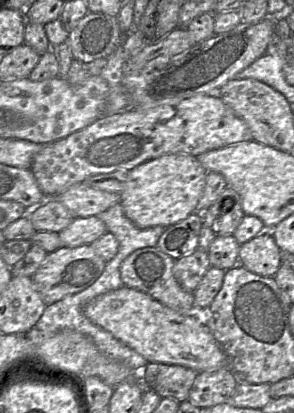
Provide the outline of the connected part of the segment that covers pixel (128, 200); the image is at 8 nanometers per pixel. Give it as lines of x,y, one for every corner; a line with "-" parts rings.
174,153
146,161
132,170
120,193
126,217
138,228
174,225
197,211
206,183
207,170
197,156

